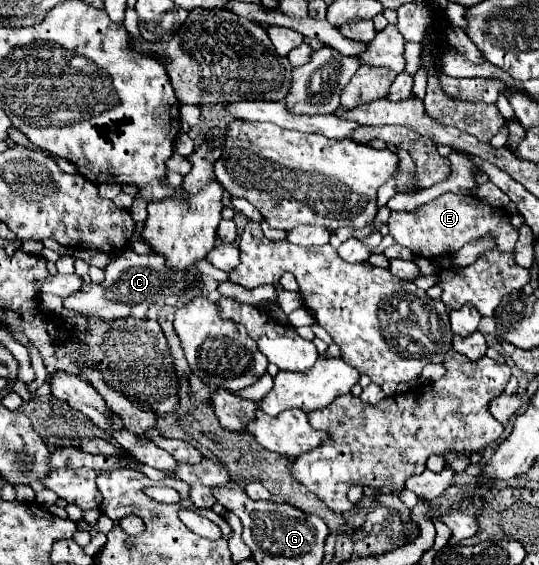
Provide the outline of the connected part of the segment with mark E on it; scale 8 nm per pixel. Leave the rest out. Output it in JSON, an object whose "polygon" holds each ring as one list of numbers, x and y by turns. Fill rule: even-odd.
{"polygon":[[444,193,436,201,430,201,414,211,392,211,388,219,388,227,396,243,408,247,414,255,422,255,426,259,452,255,466,243,472,243,484,237,494,239,498,251,512,253,512,247,516,245,516,239,518,239,518,229,512,227,506,211,488,205,478,197,454,195,454,193]]}

